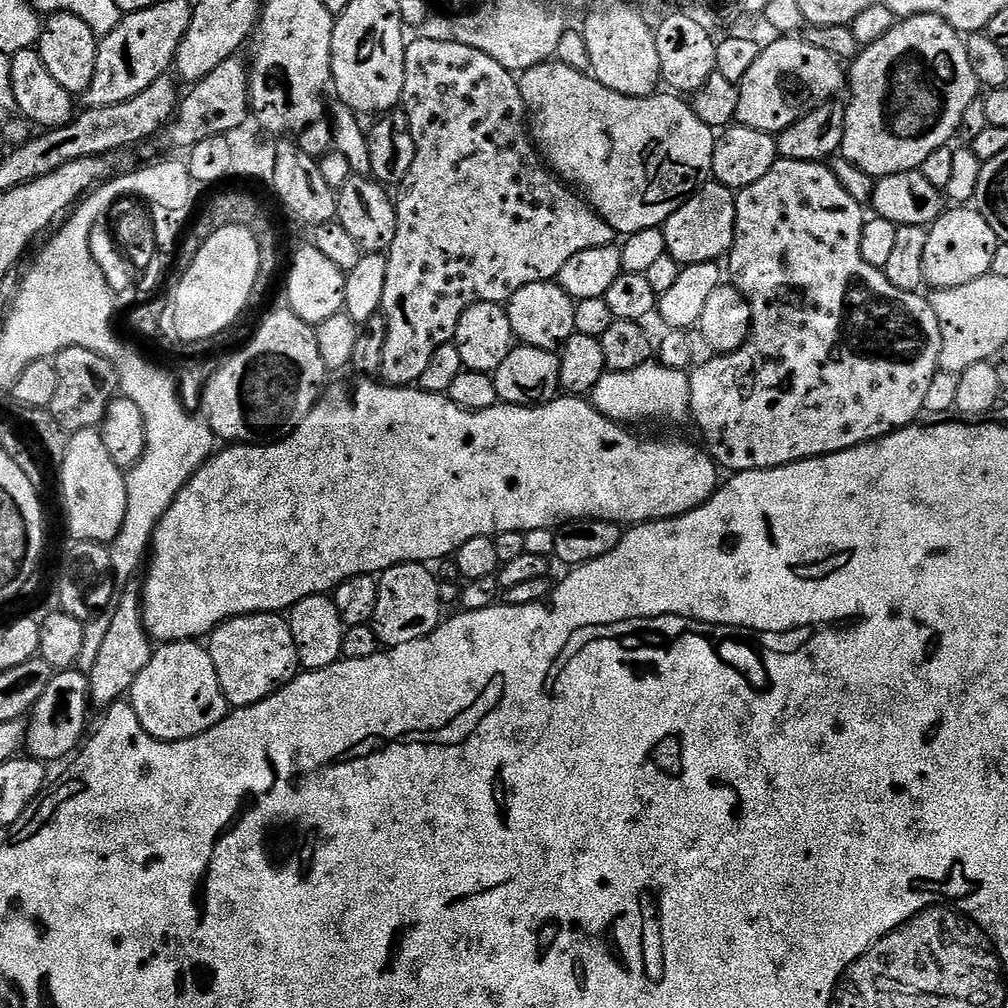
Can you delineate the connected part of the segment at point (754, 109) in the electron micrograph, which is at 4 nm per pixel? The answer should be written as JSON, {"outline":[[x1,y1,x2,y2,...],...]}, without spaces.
{"outline":[[776,38,769,48,765,47,759,58,746,70,746,78,738,85,740,97,736,120,743,127,779,134,785,132,794,122,798,122,806,113,814,111,818,106,827,104,829,100,839,97,840,91,846,88,846,68,839,59,812,46,805,38]]}

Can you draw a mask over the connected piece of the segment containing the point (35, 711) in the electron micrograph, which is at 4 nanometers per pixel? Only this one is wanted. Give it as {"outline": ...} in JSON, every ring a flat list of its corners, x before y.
{"outline":[[79,670,57,671,46,690,42,690,42,698,38,698,38,702,32,707,28,720,27,755,31,759,45,762,60,760,68,755,71,757,89,735,88,708,90,709,91,704,92,695,85,673]]}

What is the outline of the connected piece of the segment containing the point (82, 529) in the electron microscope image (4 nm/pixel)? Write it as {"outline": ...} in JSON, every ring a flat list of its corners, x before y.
{"outline":[[96,428,78,430,69,435,69,446,63,460,59,461,60,492,64,495,64,512,68,515,68,528,76,540,89,540,111,545,126,522,128,495,126,472,119,468,102,442]]}

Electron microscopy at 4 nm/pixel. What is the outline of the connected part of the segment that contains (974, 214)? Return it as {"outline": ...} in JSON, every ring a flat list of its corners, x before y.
{"outline":[[952,206,944,211,928,228,926,238,926,255,922,258,924,282,929,289,953,288,966,286,966,282,974,282,978,278,989,275,994,262,994,250,998,241,990,222,982,218,982,214,972,206]]}

